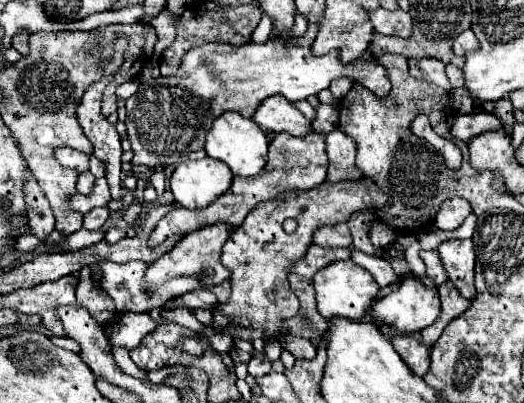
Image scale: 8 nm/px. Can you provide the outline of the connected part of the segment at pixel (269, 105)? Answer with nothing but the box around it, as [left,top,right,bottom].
[252,95,310,137]

